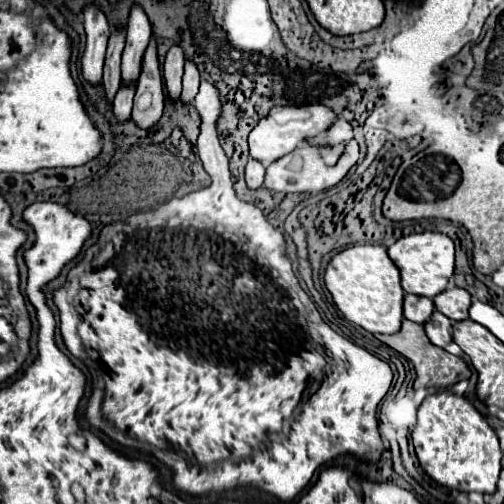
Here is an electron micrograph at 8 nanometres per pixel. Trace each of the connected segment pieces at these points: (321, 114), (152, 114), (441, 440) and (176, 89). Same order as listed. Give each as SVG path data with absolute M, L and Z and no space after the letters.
M311 104L305 110L309 112L309 118L297 120L295 116L285 116L283 106L275 106L249 134L249 152L251 152L251 156L257 158L259 162L263 162L265 166L269 166L271 162L275 162L277 158L289 154L291 150L299 148L301 144L307 144L309 138L325 134L333 126L333 122L337 120L337 114L331 108L323 106L323 104Z
M151 38L143 54L131 118L137 122L137 126L151 128L163 114L163 102L165 102L165 94L163 94L163 78L157 58L157 42L155 38Z
M441 390L441 392L427 396L417 410L417 424L411 432L411 440L413 440L421 468L435 482L439 482L447 488L461 490L461 492L481 492L481 494L493 494L495 492L499 472L501 472L499 440L497 440L493 428L487 424L487 420L463 396L455 396L449 390Z
M181 44L171 46L171 50L165 56L163 64L163 78L167 86L167 94L171 100L177 100L181 94L181 76L183 76L183 64L185 64L185 54Z

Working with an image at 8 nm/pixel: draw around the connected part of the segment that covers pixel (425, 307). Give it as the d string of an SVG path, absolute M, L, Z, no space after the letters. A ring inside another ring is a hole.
M405 294L405 302L403 302L403 316L411 322L419 322L425 324L431 314L435 310L433 300L425 298L425 296L413 296L413 294Z

